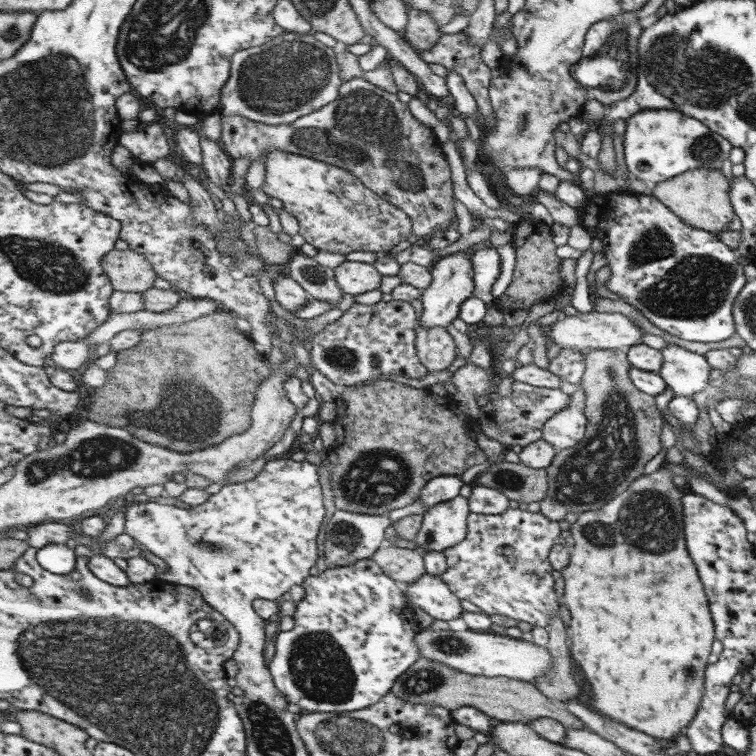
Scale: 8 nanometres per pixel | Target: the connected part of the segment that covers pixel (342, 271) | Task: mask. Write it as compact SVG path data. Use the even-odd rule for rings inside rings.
M344 261L334 268L337 282L345 293L371 292L381 286L382 274L372 264Z

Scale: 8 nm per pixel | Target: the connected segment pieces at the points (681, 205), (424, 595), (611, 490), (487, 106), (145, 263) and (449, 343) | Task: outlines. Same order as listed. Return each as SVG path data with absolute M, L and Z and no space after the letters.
M696 168L654 184L651 194L660 200L661 204L672 209L691 228L705 229L716 234L727 228L729 222L736 216L729 200L728 185L720 170Z
M425 572L419 580L403 587L412 606L426 611L433 619L455 620L464 613L461 599L440 576Z
M596 349L586 356L586 372L581 388L587 394L585 414L588 417L588 431L585 438L573 449L557 450L552 466L547 469L549 475L549 493L541 502L540 511L552 521L565 520L565 514L577 514L599 510L609 501L629 489L629 486L645 474L647 462L659 452L659 434L662 418L656 409L655 398L641 392L632 382L633 366L628 360L627 350Z
M458 32L457 34L443 34L440 42L435 47L429 50L419 50L422 59L429 64L441 64L448 71L457 70L461 76L464 76L467 88L474 94L477 99L479 115L482 121L487 122L487 126L494 127L496 118L492 115L492 102L490 99L490 86L494 77L493 70L483 62L481 58L482 46L472 44L470 36L466 32Z
M113 250L105 256L104 271L116 290L142 293L154 287L158 274L147 256L126 250Z
M445 327L416 328L416 348L421 364L428 372L445 371L458 358L458 347L452 335Z

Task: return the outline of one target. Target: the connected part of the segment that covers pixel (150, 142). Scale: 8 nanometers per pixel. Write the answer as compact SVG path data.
M139 122L135 130L121 132L118 144L131 150L133 158L139 164L152 165L171 154L166 132L154 122Z

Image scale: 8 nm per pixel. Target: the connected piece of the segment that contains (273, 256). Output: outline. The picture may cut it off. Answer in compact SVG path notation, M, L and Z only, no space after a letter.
M253 225L253 233L256 237L259 255L267 264L289 263L298 248L283 243L279 234L271 232L268 226Z

